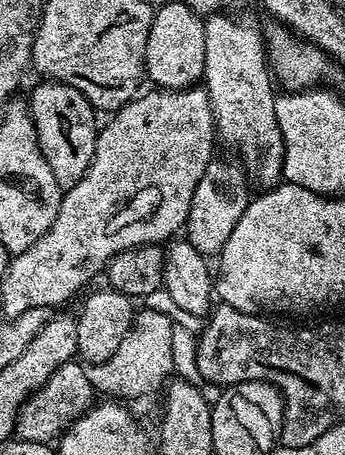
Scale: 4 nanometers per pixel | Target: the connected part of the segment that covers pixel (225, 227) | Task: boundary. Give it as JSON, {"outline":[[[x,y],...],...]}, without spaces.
{"outline":[[[220,157],[213,158],[206,165],[202,181],[198,181],[198,189],[194,189],[194,197],[190,197],[188,222],[186,224],[186,241],[205,257],[215,256],[226,245],[230,233],[234,233],[234,225],[246,213],[250,202],[248,195],[249,180],[239,162],[223,163]]]}

